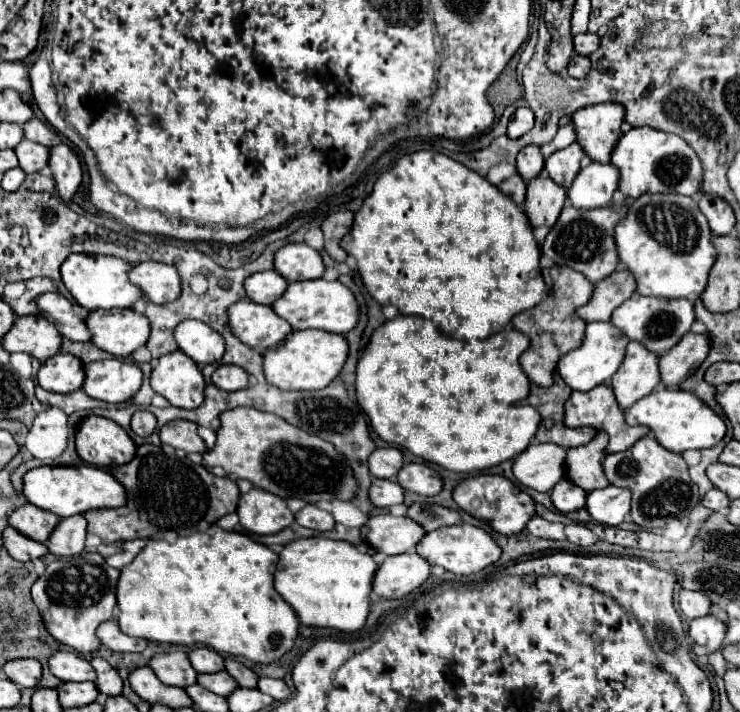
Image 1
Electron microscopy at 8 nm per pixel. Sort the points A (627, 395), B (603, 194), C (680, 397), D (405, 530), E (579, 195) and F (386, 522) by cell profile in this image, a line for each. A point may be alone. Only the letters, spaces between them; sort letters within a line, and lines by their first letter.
A
B E
C
D F

